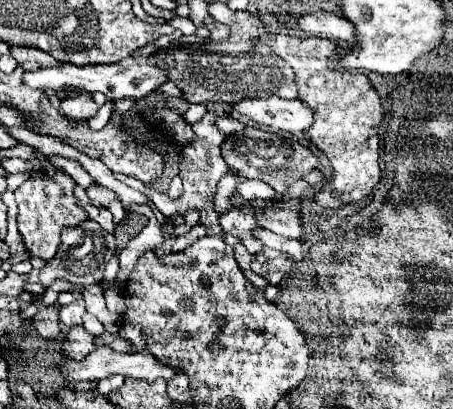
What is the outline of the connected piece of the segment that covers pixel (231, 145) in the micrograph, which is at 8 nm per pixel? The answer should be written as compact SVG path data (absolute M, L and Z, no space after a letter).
M245 127L241 133L227 137L221 145L221 155L229 171L245 179L259 179L273 187L277 195L283 195L293 181L301 179L305 173L317 167L317 157L299 141L283 137L279 131L263 131L257 127Z

